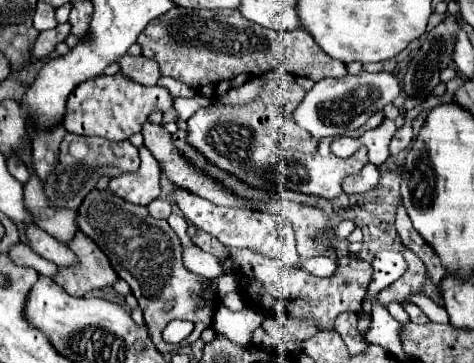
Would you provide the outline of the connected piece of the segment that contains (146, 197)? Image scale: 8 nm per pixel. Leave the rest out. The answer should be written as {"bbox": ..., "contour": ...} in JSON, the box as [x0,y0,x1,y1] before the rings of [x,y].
{"bbox":[108,144,160,204],"contour":[[[142,144],[140,148],[140,170],[134,174],[122,174],[110,180],[108,190],[118,198],[124,198],[132,204],[148,204],[160,194],[160,164],[152,156],[152,152]]]}

